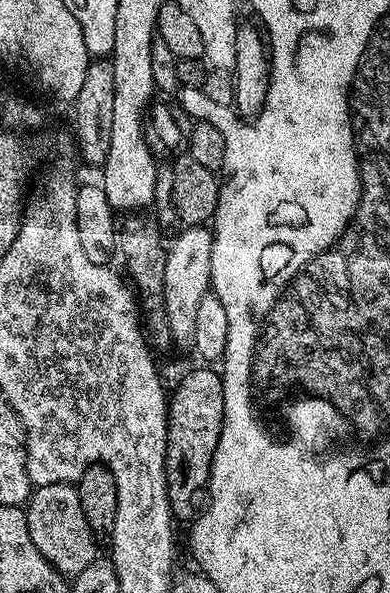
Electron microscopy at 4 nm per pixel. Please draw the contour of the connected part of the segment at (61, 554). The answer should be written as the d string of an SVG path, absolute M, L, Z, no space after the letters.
M72 484L35 487L25 504L25 510L29 537L33 537L33 545L37 545L41 557L45 557L45 561L49 561L53 569L57 569L65 577L74 577L81 573L81 569L89 569L89 565L97 557L97 540L89 529L89 521L85 521L81 497Z

